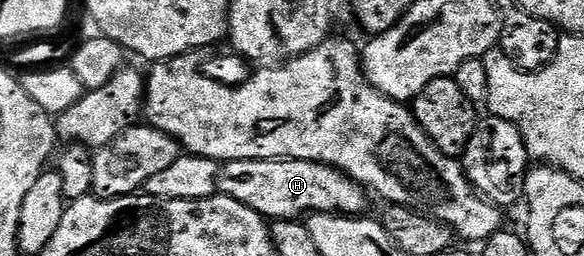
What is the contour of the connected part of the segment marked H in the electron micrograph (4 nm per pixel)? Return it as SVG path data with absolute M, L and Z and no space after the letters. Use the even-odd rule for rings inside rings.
M228 160L220 172L221 195L236 198L244 206L256 210L267 221L297 220L309 217L316 212L326 212L330 216L349 216L358 218L369 206L371 197L367 189L338 168L327 164L317 164L311 160Z

